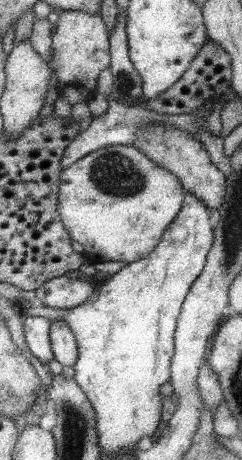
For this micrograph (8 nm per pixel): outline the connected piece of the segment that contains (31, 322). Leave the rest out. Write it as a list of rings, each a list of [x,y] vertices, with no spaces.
[[[27,316],[24,319],[24,333],[30,351],[39,361],[48,365],[54,359],[50,340],[51,321],[42,316]]]

